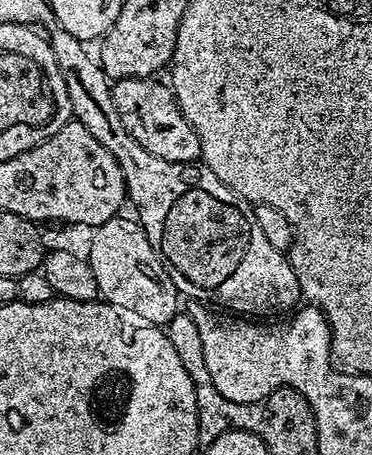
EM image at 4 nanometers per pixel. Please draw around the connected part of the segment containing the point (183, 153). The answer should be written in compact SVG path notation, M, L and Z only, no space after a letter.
M156 77L151 78L118 78L112 83L115 112L123 120L123 128L151 152L168 162L196 163L201 156L201 145L195 128L183 116L172 85L165 86Z

